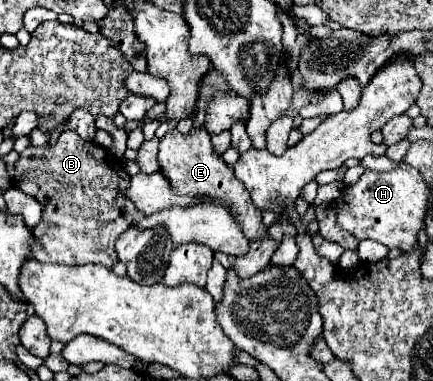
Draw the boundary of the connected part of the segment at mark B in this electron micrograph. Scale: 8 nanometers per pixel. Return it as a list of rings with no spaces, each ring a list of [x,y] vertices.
[[[64,131],[56,145],[48,147],[28,147],[20,153],[16,163],[16,187],[30,197],[38,199],[44,207],[42,221],[32,229],[36,243],[32,249],[34,259],[40,263],[58,263],[58,265],[88,265],[100,263],[104,267],[114,267],[118,263],[114,241],[120,233],[124,233],[134,221],[132,217],[138,213],[136,205],[124,195],[130,187],[130,177],[122,165],[114,161],[108,149],[84,141],[76,131]]]

